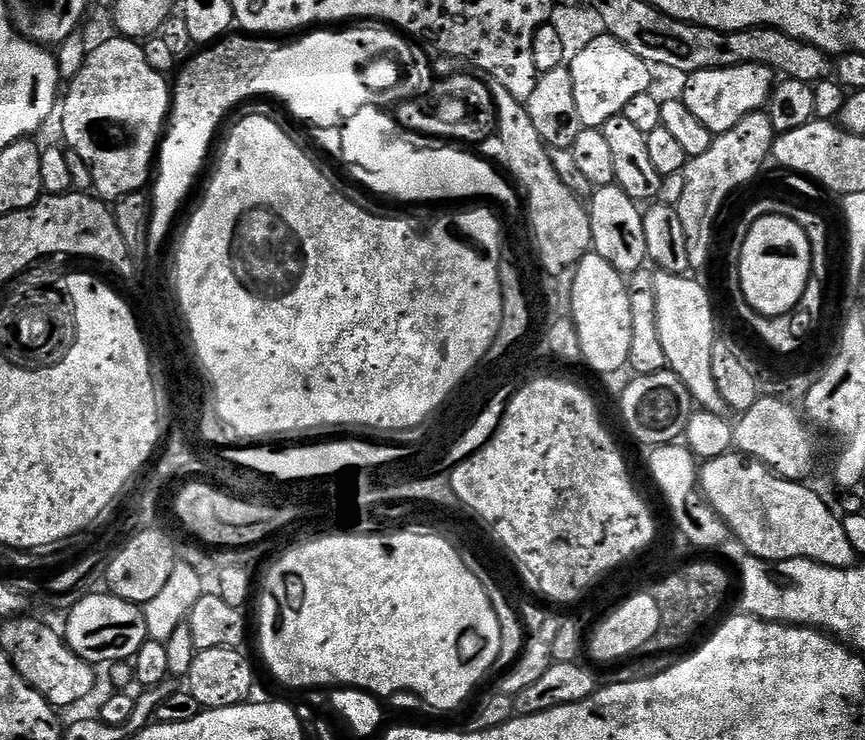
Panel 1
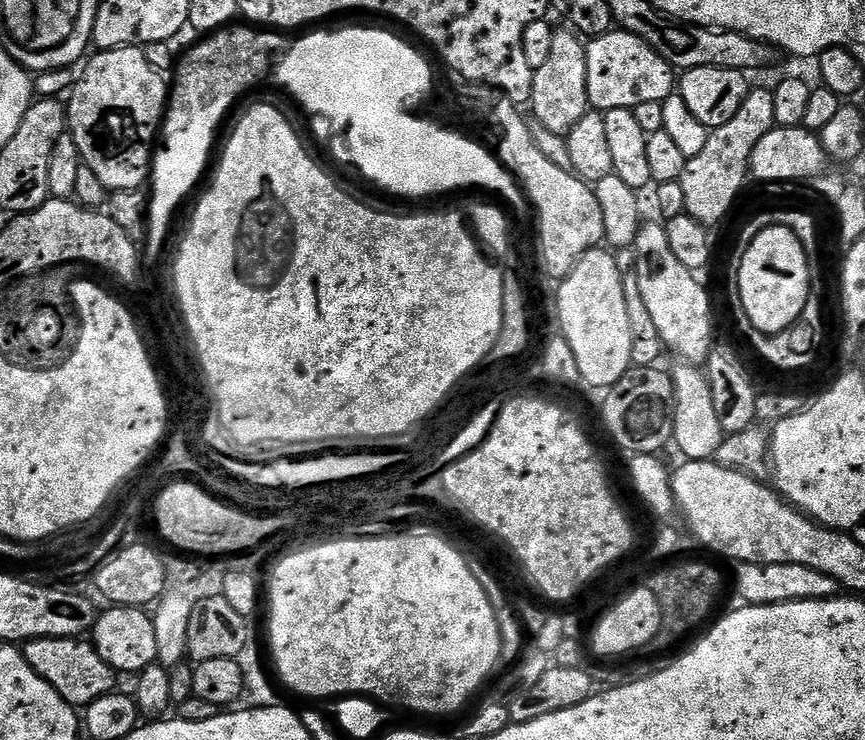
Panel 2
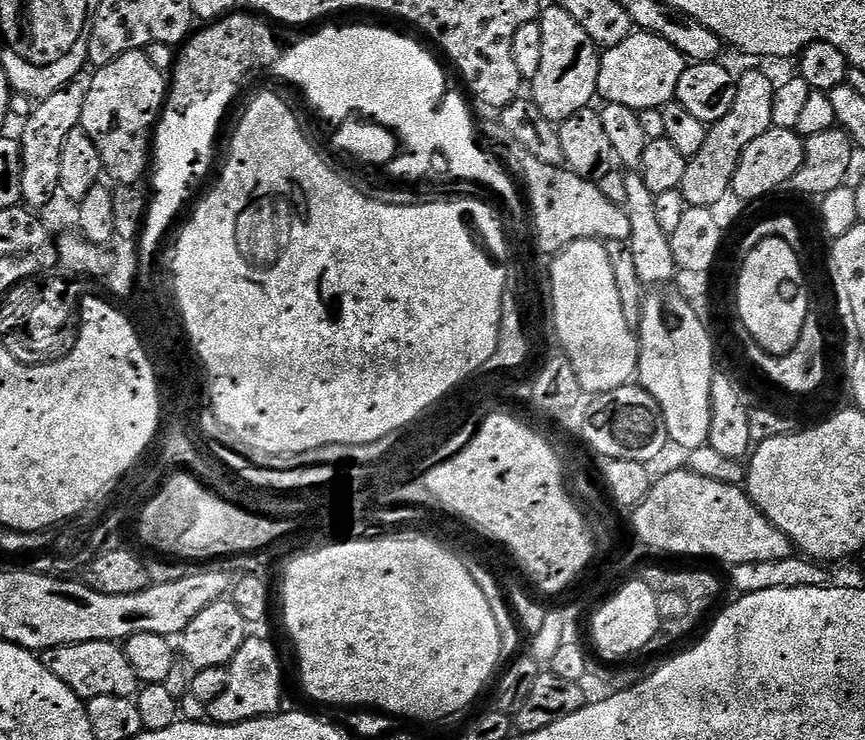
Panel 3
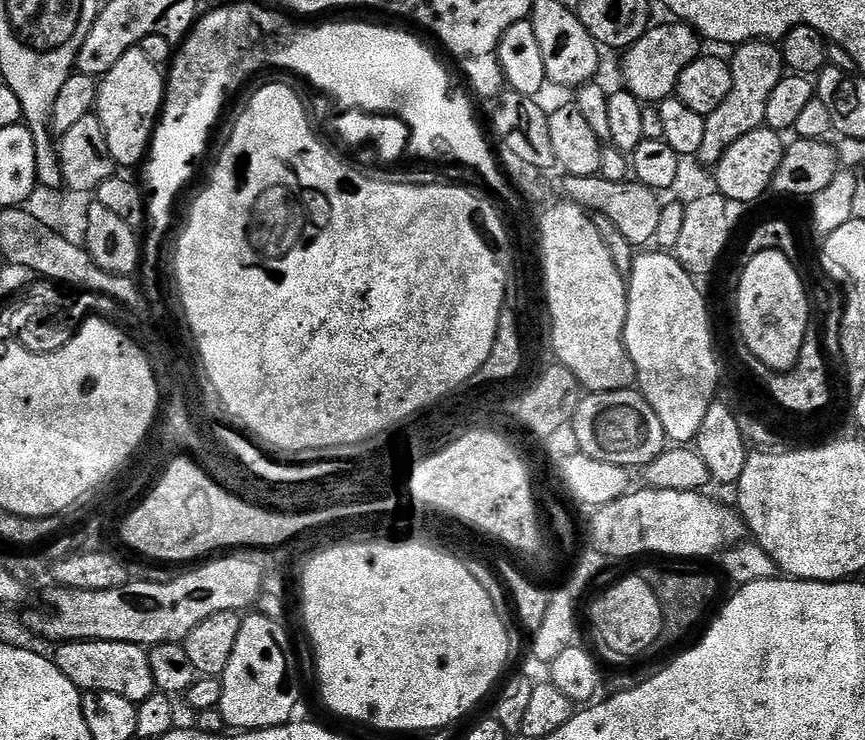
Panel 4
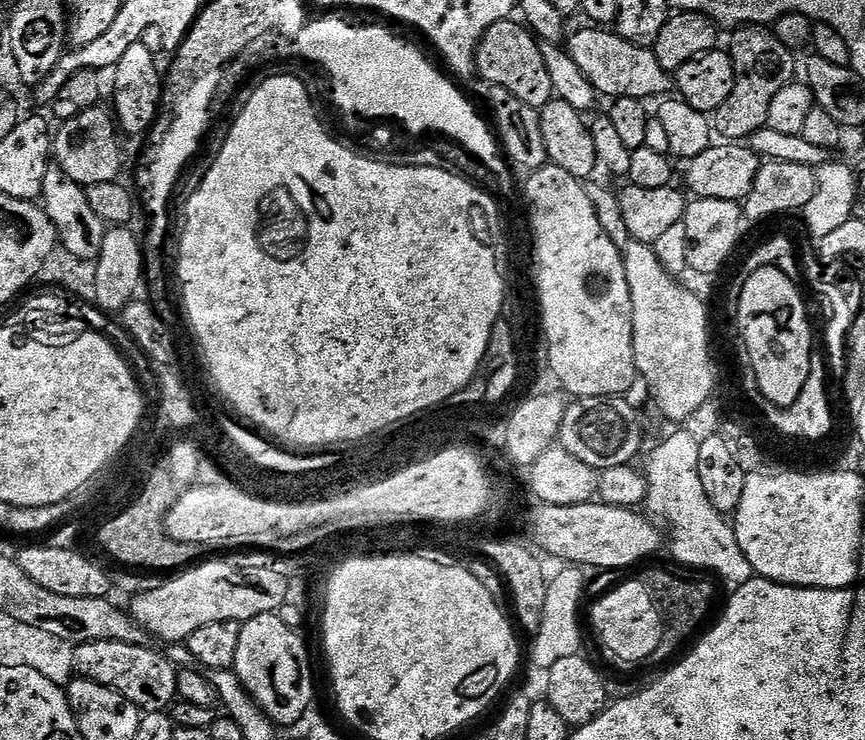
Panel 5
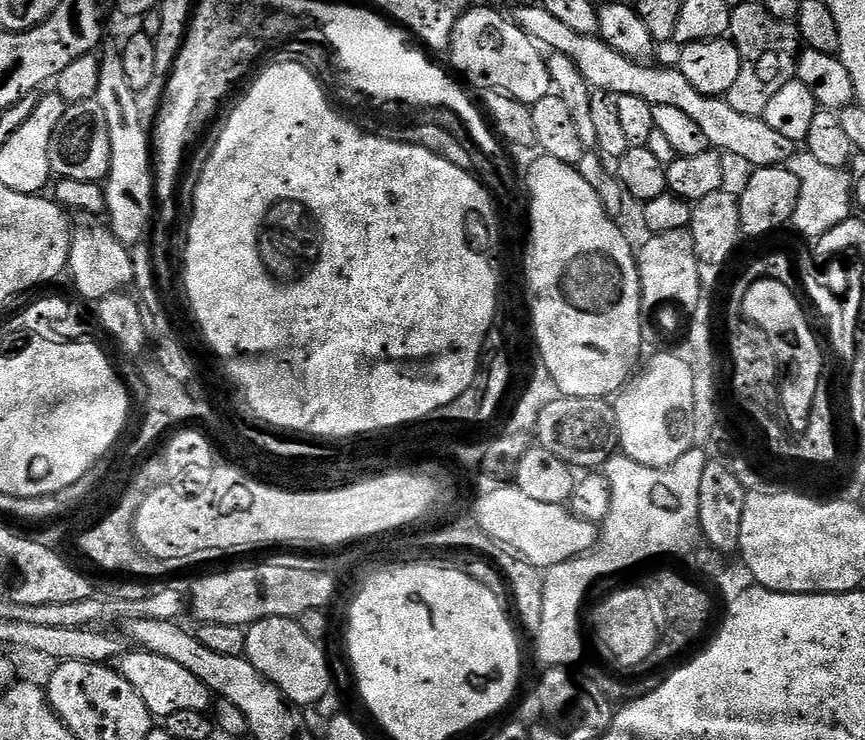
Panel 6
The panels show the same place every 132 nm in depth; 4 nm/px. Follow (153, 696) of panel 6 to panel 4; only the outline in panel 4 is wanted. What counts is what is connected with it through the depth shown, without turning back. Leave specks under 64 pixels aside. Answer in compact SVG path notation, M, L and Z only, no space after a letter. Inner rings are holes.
M69 640L61 643L54 655L54 662L81 693L105 692L118 694L131 704L140 704L157 691L154 674L150 670L149 649L130 642L106 642L105 640Z

